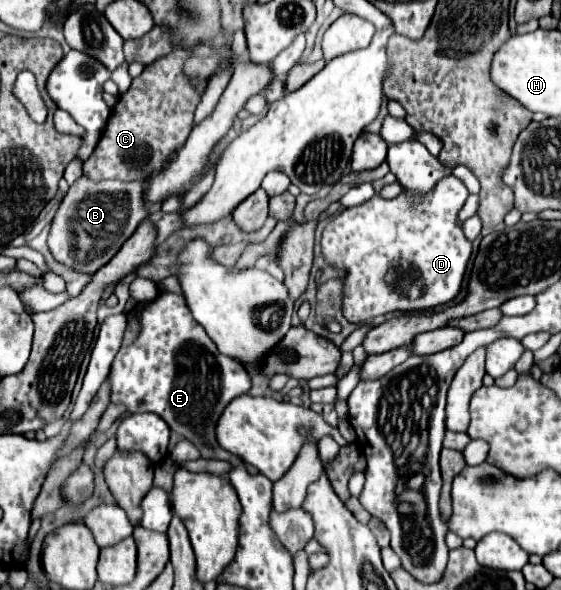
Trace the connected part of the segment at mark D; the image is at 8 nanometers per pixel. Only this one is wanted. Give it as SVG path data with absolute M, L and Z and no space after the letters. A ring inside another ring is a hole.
M449 174L449 176L441 178L435 184L435 188L427 194L411 194L409 196L409 192L403 190L397 198L391 198L391 200L373 196L371 200L367 200L361 206L345 208L325 226L323 238L321 238L321 250L323 250L323 258L327 264L331 264L333 268L345 270L343 314L349 322L367 324L369 320L391 314L391 312L433 310L441 304L451 302L461 292L467 262L473 252L473 242L467 240L467 236L463 234L463 226L457 224L459 210L463 208L467 196L469 196L469 190L465 188L465 184L459 178L455 178L453 174ZM401 260L407 260L413 268L417 268L425 280L425 290L417 300L409 300L397 292L393 294L393 290L389 288L389 282L385 280L389 268L393 268Z

